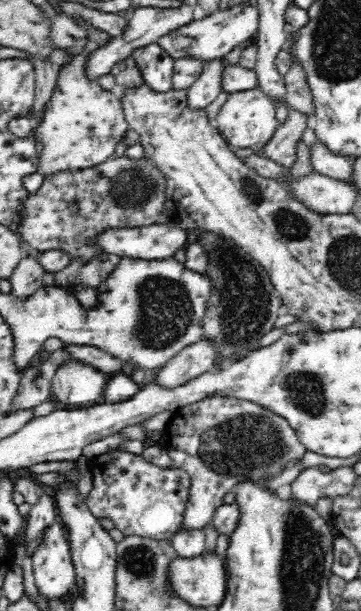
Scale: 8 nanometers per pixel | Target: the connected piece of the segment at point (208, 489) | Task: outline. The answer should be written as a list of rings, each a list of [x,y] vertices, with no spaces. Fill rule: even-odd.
[[[212,393],[203,400],[195,401],[177,409],[172,421],[162,433],[162,446],[171,458],[172,466],[183,468],[189,473],[191,490],[189,507],[186,508],[184,526],[204,528],[214,520],[215,511],[223,504],[223,498],[243,483],[261,483],[266,478],[279,476],[285,468],[292,467],[308,451],[298,433],[289,421],[273,410],[255,401],[239,396],[227,396],[226,393]]]

